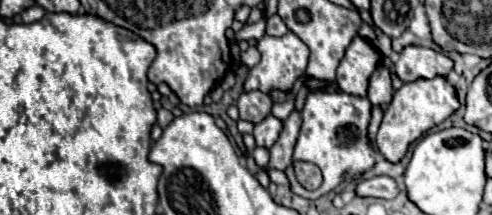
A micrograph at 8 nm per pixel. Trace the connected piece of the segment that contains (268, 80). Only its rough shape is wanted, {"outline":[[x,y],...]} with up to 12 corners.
{"outline":[[288,32],[262,36],[244,90],[290,90],[304,74],[308,46]]}

